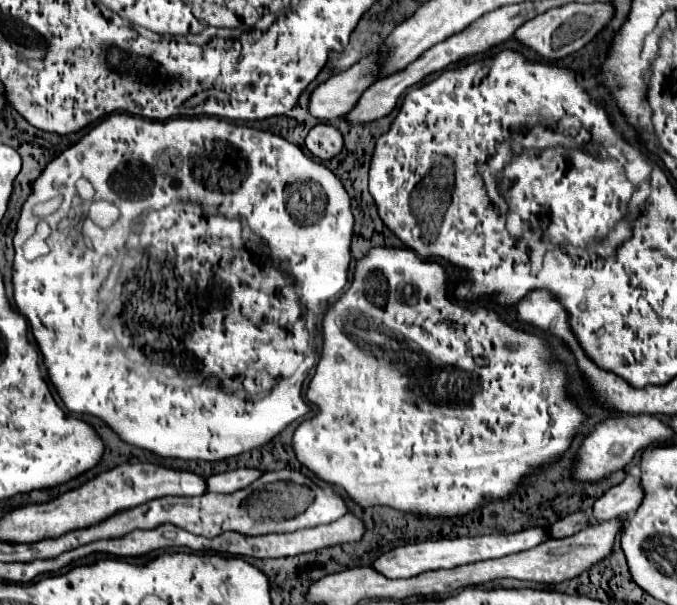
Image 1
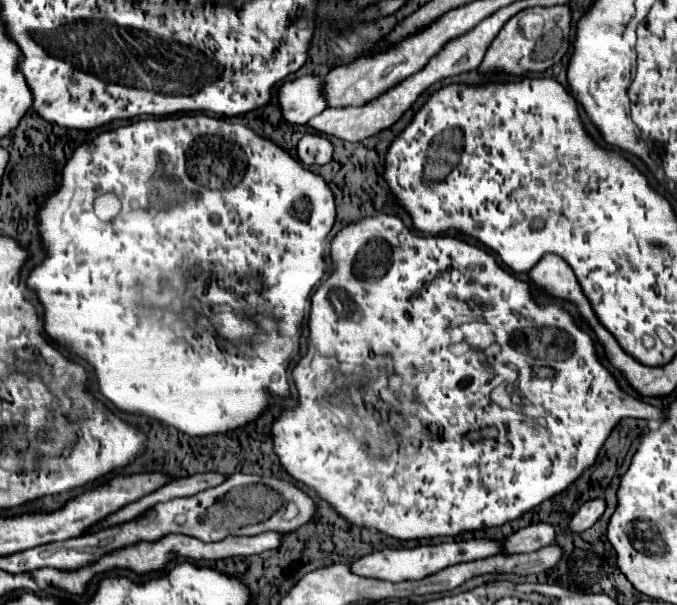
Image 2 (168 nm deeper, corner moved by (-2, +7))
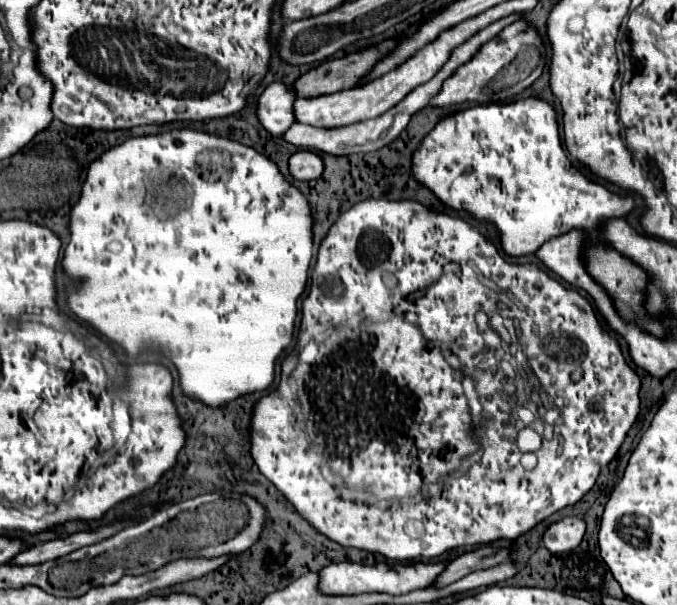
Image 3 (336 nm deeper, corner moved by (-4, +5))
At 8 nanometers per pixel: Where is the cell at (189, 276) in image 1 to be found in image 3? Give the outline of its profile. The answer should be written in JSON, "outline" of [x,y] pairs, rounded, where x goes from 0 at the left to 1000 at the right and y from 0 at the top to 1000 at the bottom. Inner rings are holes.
{"outline":[[[279,212],[191,228],[188,235],[152,251],[143,264],[131,271],[120,324],[114,327],[114,334],[108,337],[102,350],[105,393],[90,430],[96,466],[99,466],[96,473],[99,509],[117,526],[126,526],[158,562],[179,572],[191,592],[202,592],[208,582],[232,582],[232,575],[244,582],[264,615],[264,638],[276,658],[288,658],[309,674],[335,671],[338,664],[362,651],[388,648],[391,641],[397,641],[406,628],[409,592],[433,565],[433,545],[436,545],[436,529],[440,519],[439,499],[453,473],[456,440],[462,426],[462,370],[465,370],[465,360],[459,350],[456,327],[415,288],[412,274],[400,261],[394,261],[391,255],[380,251],[371,241],[362,241],[332,225],[306,221],[306,218],[279,215]],[[383,334],[388,334],[388,360],[380,357]]]}

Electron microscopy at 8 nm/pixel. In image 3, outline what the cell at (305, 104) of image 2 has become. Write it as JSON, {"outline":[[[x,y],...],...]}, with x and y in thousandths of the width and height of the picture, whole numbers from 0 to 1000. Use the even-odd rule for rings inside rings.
{"outline":[[[403,136],[391,145],[391,152],[383,159],[383,179],[380,192],[391,215],[397,215],[403,225],[418,225],[427,208],[436,205],[436,149],[418,136]]]}

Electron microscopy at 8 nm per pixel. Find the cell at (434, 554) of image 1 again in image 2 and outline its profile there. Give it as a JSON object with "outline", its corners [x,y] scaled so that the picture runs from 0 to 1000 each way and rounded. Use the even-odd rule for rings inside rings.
{"outline":[[[681,893],[681,896],[657,896],[657,899],[634,899],[634,902],[616,902],[616,906],[595,906],[595,909],[560,909],[545,919],[536,919],[516,932],[516,942],[536,955],[557,955],[572,962],[595,962],[595,959],[625,959],[637,949],[645,949],[666,932],[681,932],[693,926],[710,926],[734,916],[734,906],[740,906],[740,896],[734,893]]]}

